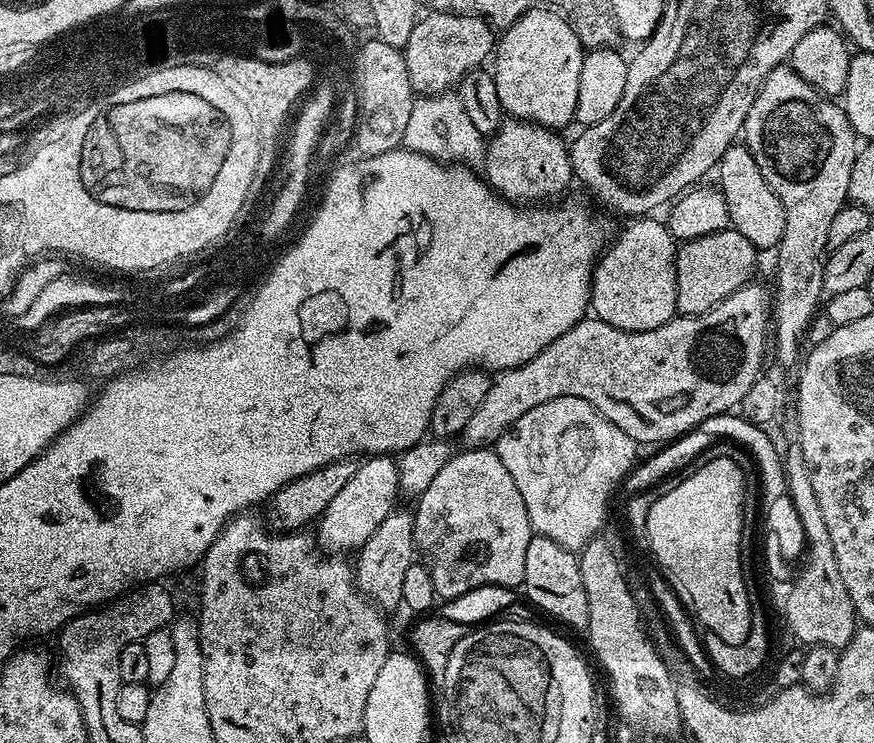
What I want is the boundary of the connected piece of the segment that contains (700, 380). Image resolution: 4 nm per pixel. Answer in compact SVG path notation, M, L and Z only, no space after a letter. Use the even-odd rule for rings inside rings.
M756 283L744 284L701 316L677 315L670 322L645 332L618 330L595 318L579 320L562 334L562 338L554 338L542 354L530 358L530 362L522 366L507 368L491 381L478 410L459 434L459 439L464 440L463 447L495 445L501 434L518 422L522 414L534 410L534 406L542 406L542 402L554 402L554 398L582 398L590 402L590 406L597 408L607 420L618 426L618 430L630 434L640 446L663 445L699 429L711 416L731 413L742 403L750 386L762 376L760 363L764 360L764 343L770 340L770 313L774 300L769 289L767 292Z

